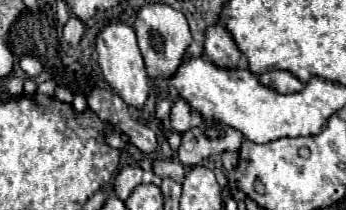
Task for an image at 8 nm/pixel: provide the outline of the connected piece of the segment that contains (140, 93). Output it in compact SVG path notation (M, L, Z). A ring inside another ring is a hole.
M111 22L97 34L95 50L99 54L99 66L101 66L101 72L103 72L103 78L107 80L107 84L125 100L127 106L141 110L149 96L151 86L149 86L149 76L147 76L145 64L143 64L143 56L137 46L135 30L131 26L127 26L125 22Z

